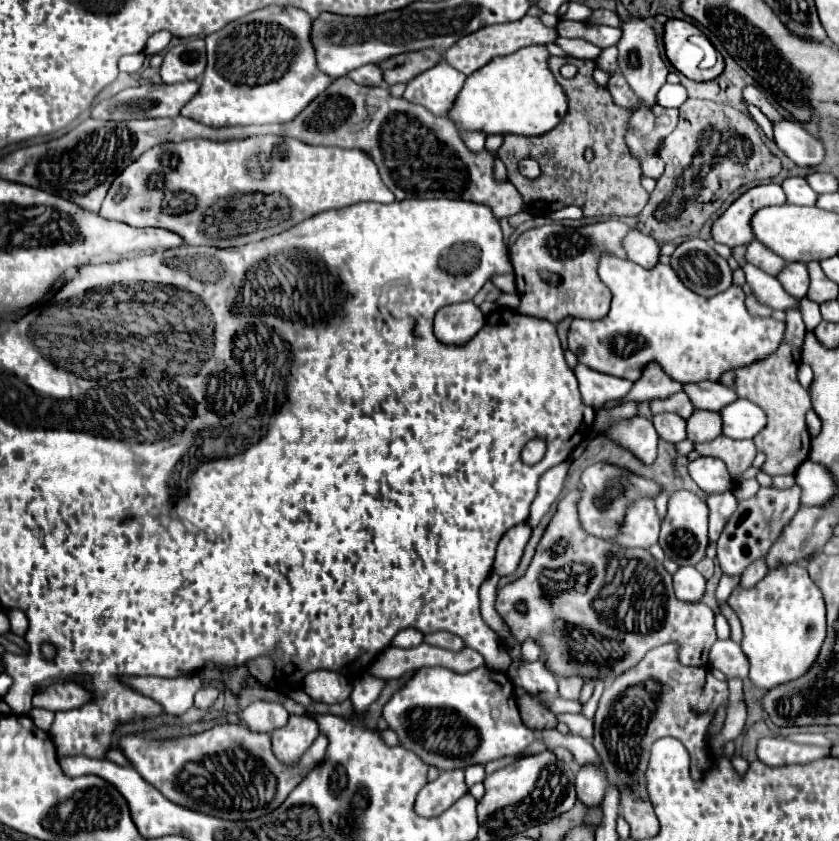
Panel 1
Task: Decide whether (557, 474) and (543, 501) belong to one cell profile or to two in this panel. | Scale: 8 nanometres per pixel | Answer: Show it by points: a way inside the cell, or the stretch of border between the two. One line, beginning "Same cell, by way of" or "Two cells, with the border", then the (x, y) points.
Same cell, by way of (542, 492)

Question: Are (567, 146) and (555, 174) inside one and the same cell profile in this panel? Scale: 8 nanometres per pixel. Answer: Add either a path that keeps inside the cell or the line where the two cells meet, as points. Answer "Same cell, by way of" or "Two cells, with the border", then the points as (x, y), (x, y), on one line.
Same cell, by way of (563, 162)

